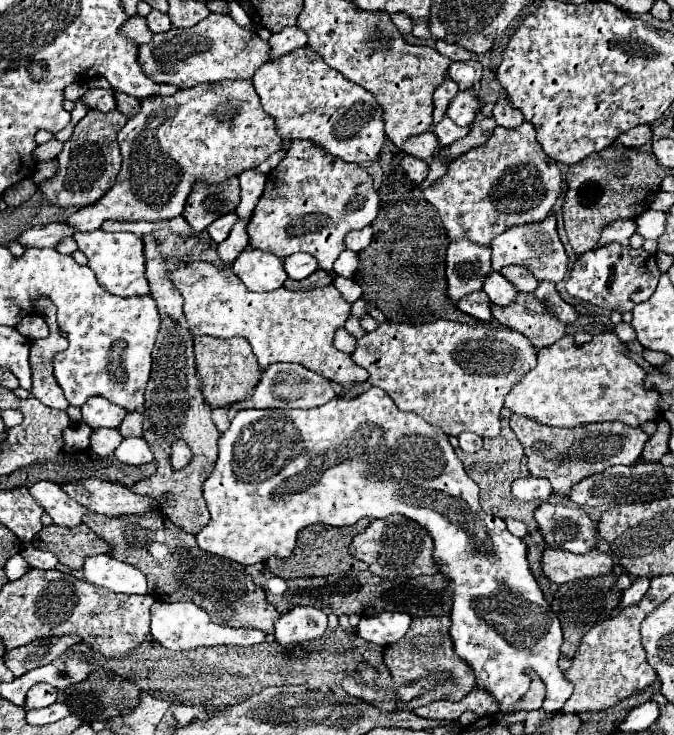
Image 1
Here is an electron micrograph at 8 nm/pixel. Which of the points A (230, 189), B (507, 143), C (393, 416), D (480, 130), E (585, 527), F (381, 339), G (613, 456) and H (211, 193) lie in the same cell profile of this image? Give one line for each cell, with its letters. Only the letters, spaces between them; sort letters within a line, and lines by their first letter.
A H
B
C
D
E
F
G

